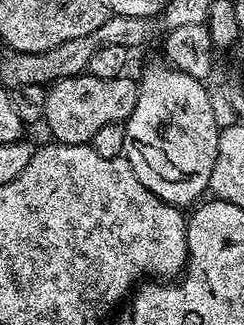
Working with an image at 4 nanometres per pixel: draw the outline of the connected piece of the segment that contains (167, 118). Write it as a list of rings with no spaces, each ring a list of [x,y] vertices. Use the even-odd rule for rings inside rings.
[[[158,63],[138,81],[137,106],[125,122],[122,155],[133,166],[133,174],[141,178],[141,184],[157,198],[176,206],[194,205],[211,187],[221,130],[217,118],[213,118],[208,85],[166,63]]]

